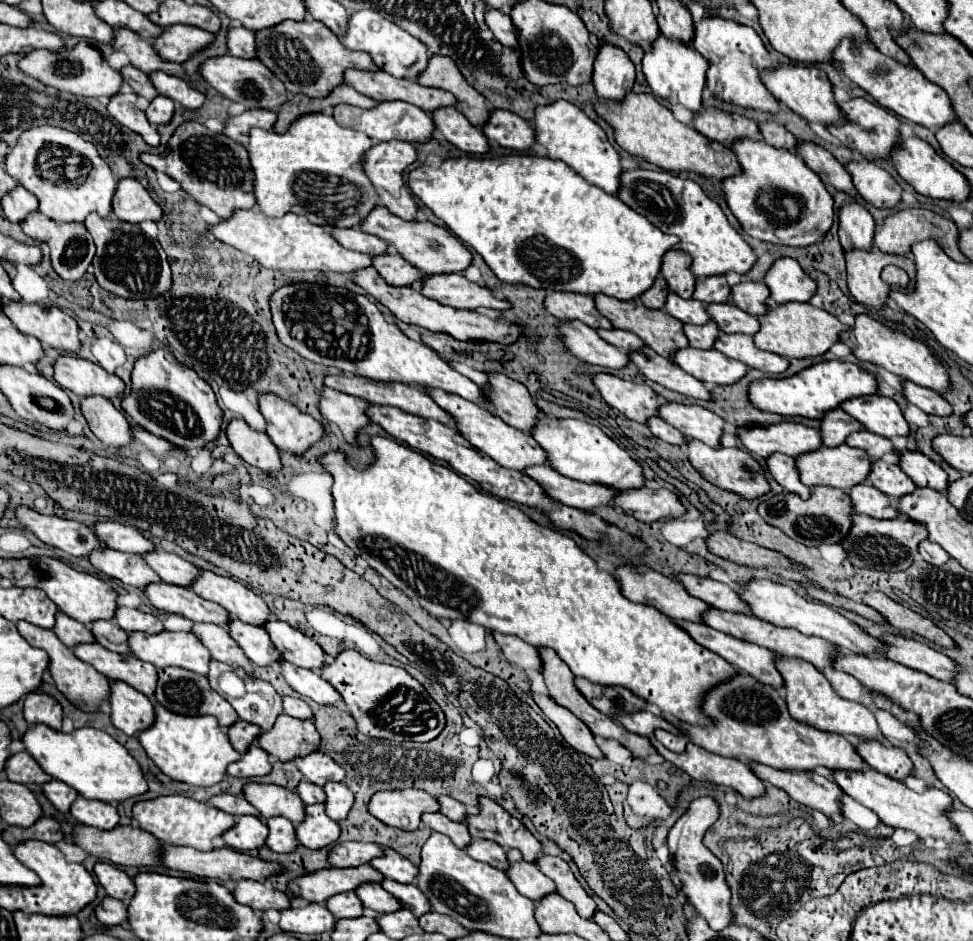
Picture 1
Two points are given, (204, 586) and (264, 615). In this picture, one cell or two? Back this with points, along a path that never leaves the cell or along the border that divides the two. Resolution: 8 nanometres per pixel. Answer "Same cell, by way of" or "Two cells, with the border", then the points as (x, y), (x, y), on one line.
Same cell, by way of (238, 601)

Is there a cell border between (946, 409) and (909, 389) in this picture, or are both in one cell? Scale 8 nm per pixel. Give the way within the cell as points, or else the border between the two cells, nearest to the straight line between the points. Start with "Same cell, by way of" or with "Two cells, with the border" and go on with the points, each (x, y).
Same cell, by way of (935, 397)

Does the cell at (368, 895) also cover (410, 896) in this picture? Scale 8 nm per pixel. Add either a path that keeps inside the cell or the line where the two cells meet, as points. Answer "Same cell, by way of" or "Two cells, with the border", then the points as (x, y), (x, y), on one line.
Two cells, with the border (381, 884), (385, 891), (391, 893), (391, 895), (393, 895), (393, 897), (395, 897), (395, 899), (397, 899), (399, 903), (401, 903), (402, 908)

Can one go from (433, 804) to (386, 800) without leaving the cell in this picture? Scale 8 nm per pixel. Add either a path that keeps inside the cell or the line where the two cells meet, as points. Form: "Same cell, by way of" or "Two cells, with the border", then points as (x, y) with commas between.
Same cell, by way of (402, 803)

